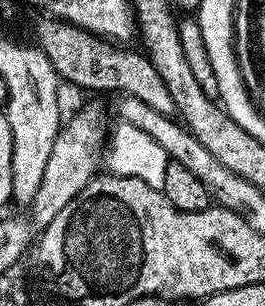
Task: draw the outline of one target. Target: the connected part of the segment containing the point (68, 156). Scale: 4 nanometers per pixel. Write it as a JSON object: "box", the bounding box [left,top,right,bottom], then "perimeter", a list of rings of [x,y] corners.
{"box":[28,101,104,229],"perimeter":[[[90,101],[80,108],[71,118],[63,124],[59,130],[49,155],[48,164],[45,167],[44,179],[41,180],[40,189],[28,203],[30,209],[30,221],[36,229],[46,228],[52,221],[75,198],[90,178],[98,172],[98,159],[102,157],[104,141],[98,138],[96,131],[102,125],[102,105],[98,101]]]}

